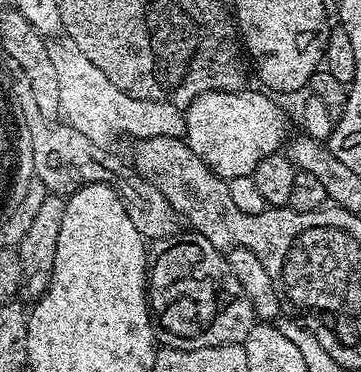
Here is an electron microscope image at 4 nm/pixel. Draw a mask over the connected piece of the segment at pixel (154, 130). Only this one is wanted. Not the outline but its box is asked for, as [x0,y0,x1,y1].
[50,42,186,142]

